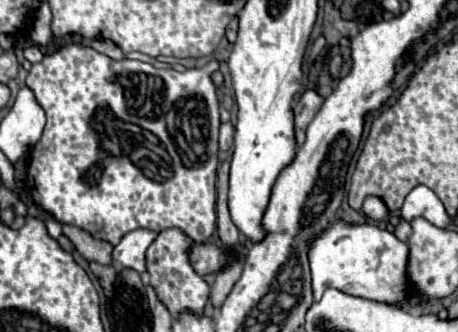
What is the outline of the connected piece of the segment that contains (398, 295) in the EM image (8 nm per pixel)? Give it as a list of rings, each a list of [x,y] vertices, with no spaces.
[[[343,221],[331,223],[329,229],[313,241],[309,263],[315,301],[321,299],[325,289],[339,289],[355,297],[381,301],[403,309],[419,307],[423,303],[421,293],[415,293],[413,285],[409,285],[409,277],[405,277],[405,269],[409,265],[409,245],[377,225],[347,225]]]

